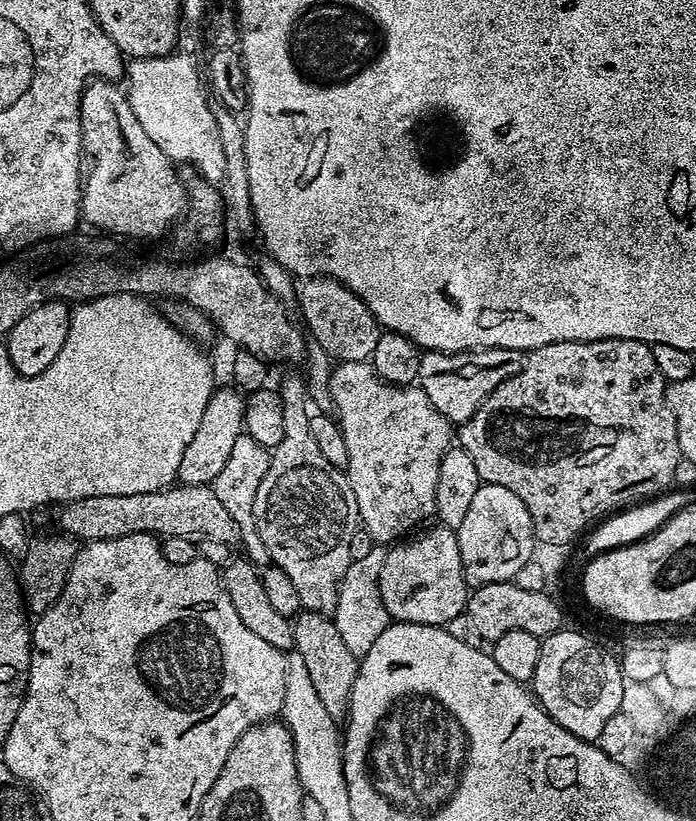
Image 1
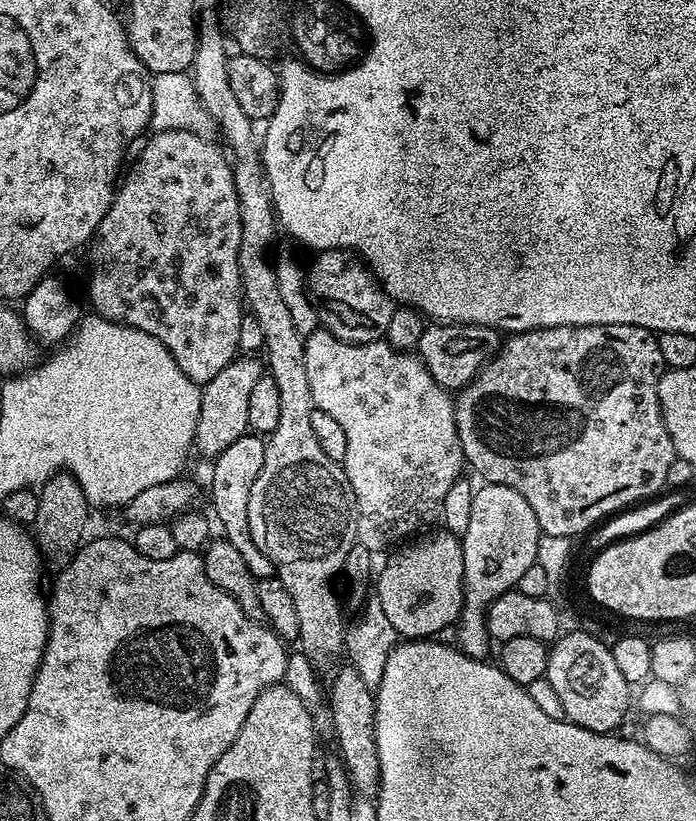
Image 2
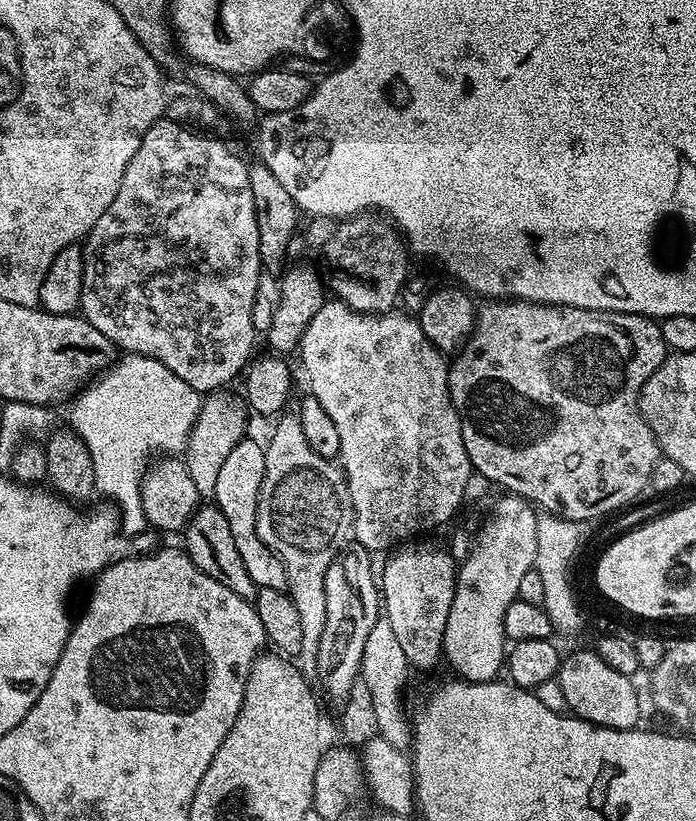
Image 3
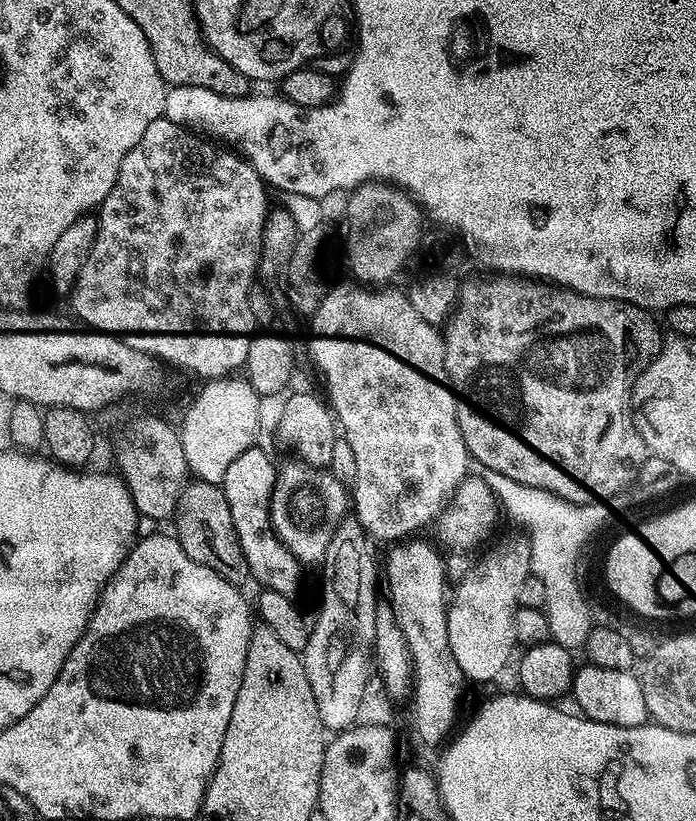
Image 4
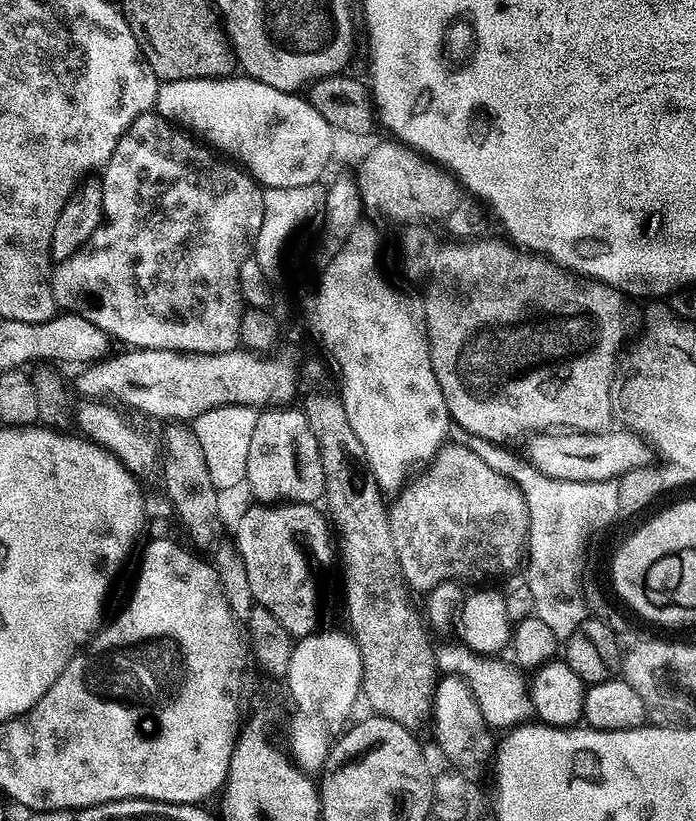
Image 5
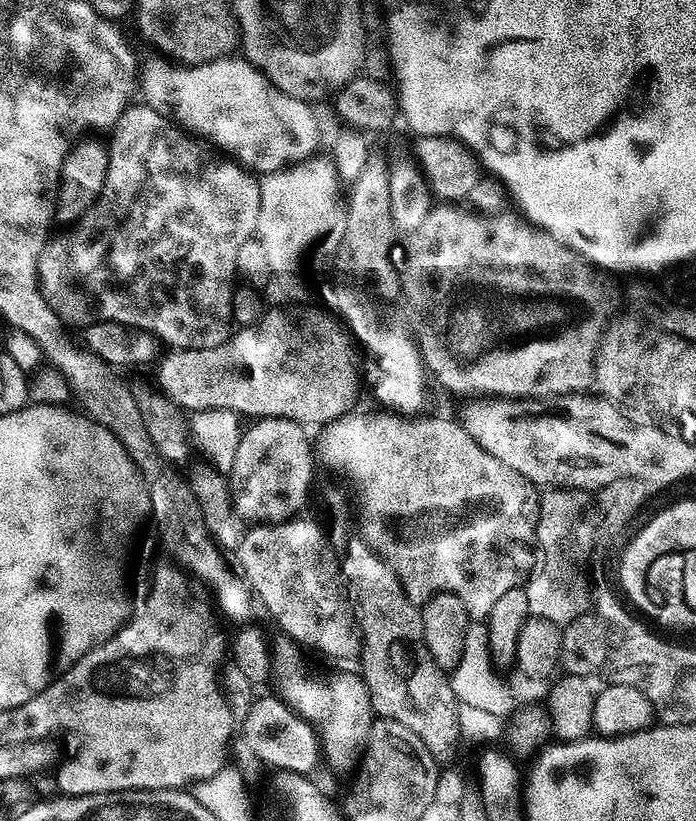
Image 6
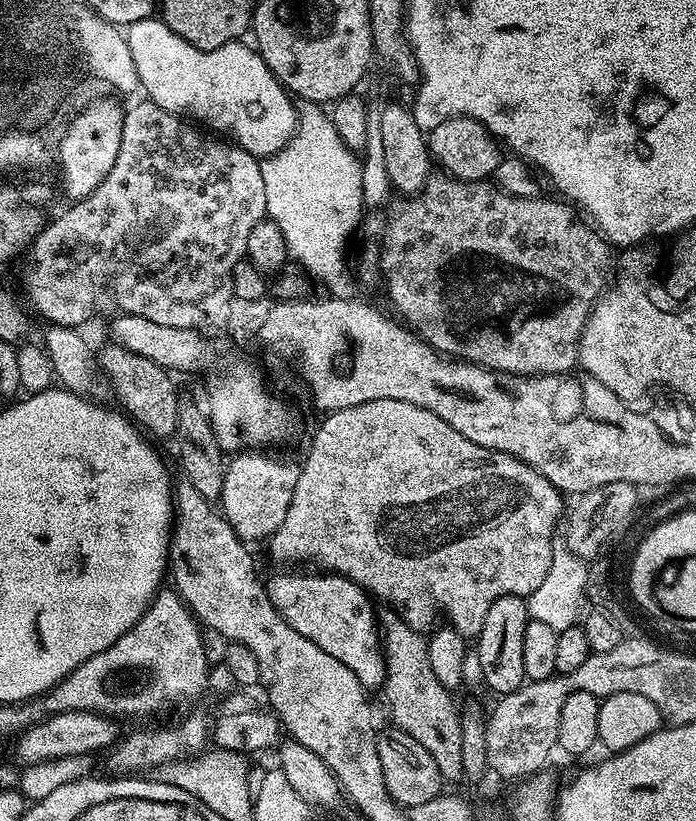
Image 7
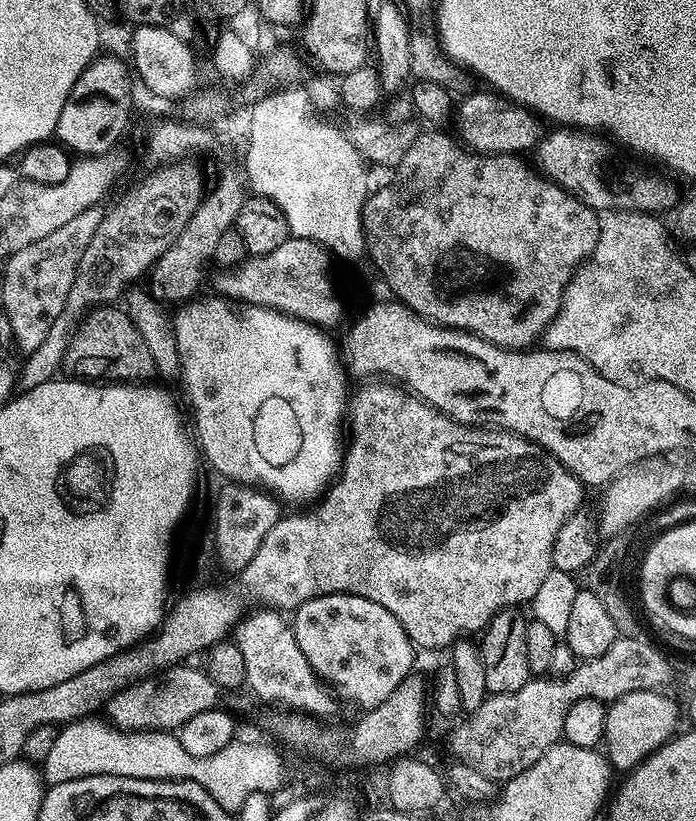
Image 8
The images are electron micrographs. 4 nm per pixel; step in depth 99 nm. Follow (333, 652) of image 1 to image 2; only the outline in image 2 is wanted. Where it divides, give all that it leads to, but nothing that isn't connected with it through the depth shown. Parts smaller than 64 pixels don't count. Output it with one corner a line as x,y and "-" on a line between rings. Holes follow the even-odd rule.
351,666
335,669
336,677
332,685
326,688
326,700
328,696
328,708
332,711
332,728
336,731
336,744
340,747
339,759
348,772
348,778
357,793
360,792
369,798
377,795
380,787
380,763
378,762
378,750
374,738
374,714
376,703
373,689
366,686
358,670

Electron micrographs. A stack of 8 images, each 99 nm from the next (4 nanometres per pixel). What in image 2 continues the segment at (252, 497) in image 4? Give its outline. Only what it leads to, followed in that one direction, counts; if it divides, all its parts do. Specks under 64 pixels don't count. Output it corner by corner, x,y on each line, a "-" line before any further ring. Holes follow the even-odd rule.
245,434
230,442
226,450
222,450
219,456
215,457
212,468
212,508
216,511
215,523
224,527
223,539
229,540
242,554
246,566
250,566
252,575
257,578
273,575
274,569
270,558
254,546
254,538
250,534
250,518
248,507
250,506
250,486
254,486
254,478
258,478
258,470
262,470
264,461
265,441
256,434

